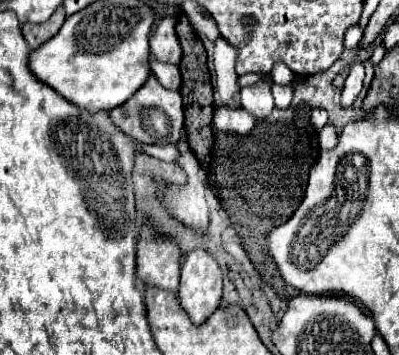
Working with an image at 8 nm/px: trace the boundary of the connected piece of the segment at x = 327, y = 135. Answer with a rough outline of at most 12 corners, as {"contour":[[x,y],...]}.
{"contour":[[333,124],[319,130],[319,144],[323,150],[337,146],[337,130]]}

